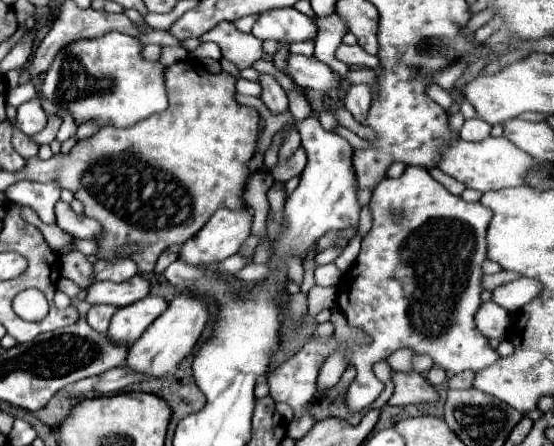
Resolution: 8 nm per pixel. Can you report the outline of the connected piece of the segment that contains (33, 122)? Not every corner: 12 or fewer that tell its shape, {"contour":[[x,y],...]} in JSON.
{"contour":[[39,97],[17,107],[17,127],[25,135],[47,123]]}

